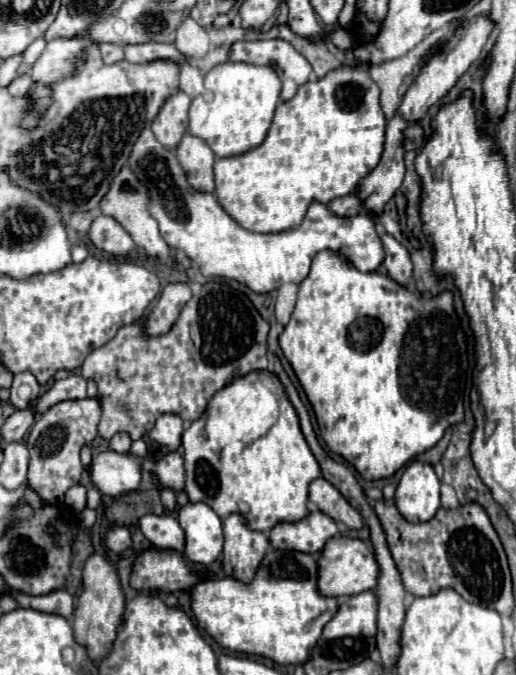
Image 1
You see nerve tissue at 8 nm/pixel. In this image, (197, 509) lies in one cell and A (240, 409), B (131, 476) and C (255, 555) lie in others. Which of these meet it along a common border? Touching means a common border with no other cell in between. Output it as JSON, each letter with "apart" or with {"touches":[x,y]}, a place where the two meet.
{"A":{"touches":[209,507]},"B":"apart","C":{"touches":[223,539]}}

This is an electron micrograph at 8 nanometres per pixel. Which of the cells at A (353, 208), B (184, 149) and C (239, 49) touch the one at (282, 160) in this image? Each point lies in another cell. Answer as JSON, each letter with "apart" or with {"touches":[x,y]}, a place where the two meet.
{"A":{"touches":[341,196]},"B":{"touches":[213,175]},"C":{"touches":[296,91]}}

